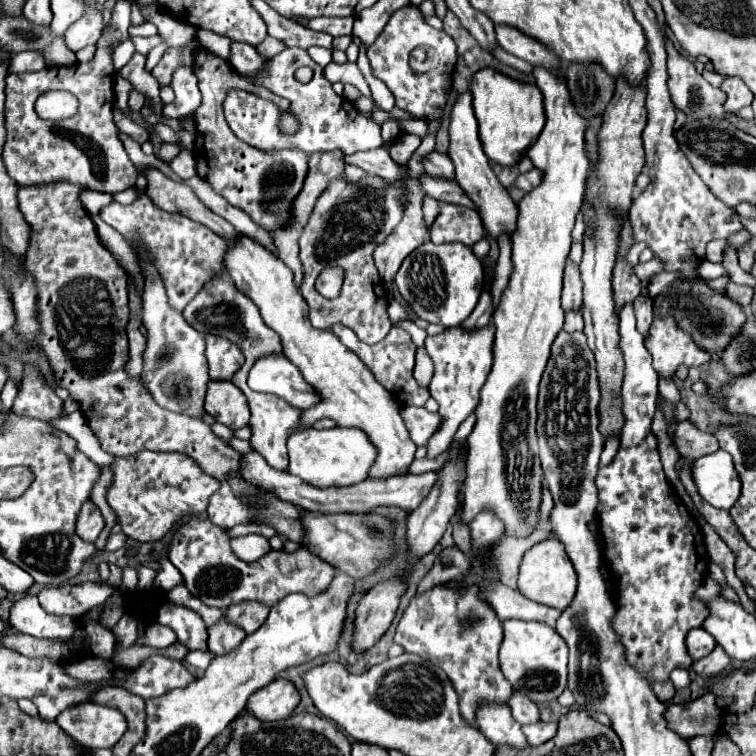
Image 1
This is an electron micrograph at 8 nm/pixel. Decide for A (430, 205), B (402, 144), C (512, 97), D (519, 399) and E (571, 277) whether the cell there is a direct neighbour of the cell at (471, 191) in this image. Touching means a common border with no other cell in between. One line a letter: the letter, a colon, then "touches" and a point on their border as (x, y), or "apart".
A: apart
B: apart
C: touches (477, 129)
D: touches (516, 221)
E: apart

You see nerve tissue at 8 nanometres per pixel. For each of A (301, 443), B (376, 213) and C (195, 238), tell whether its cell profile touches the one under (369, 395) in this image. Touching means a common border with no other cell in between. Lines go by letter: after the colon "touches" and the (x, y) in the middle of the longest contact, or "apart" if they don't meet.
A: touches (370, 442)
B: touches (307, 311)
C: touches (225, 252)

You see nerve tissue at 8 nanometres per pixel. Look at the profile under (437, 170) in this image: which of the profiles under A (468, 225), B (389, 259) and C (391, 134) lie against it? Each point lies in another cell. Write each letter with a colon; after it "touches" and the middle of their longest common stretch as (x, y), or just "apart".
A: apart
B: touches (424, 159)
C: apart

